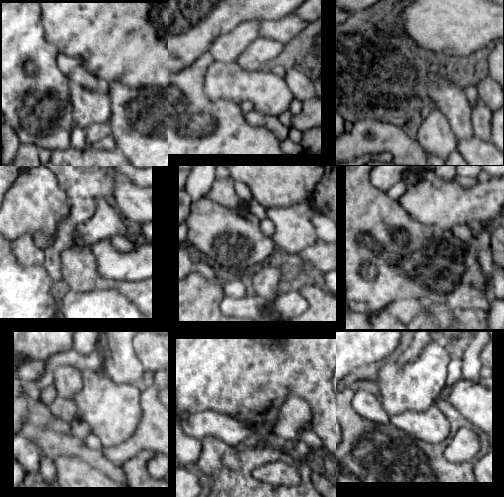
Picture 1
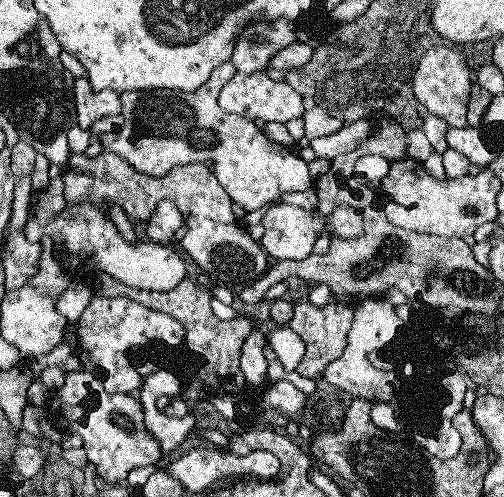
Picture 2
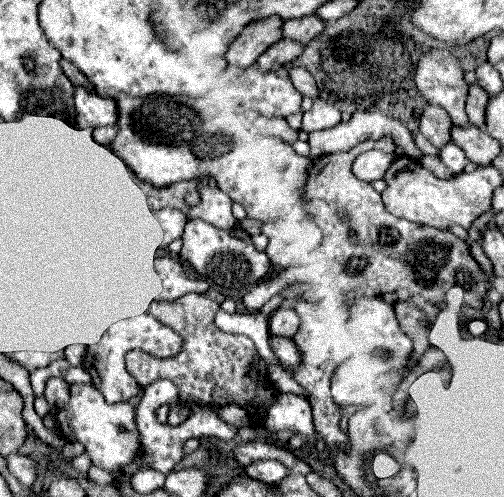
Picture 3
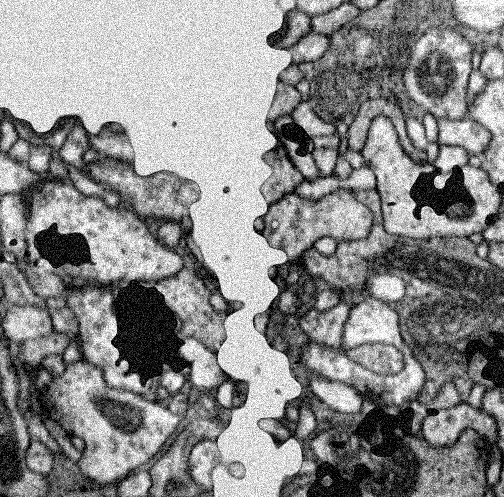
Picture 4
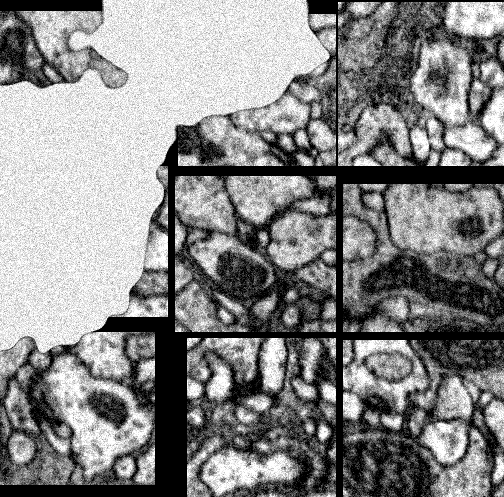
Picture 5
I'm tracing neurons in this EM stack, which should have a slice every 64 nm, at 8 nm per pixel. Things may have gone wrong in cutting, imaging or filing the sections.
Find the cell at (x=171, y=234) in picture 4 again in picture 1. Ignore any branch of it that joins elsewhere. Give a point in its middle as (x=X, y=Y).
(x=140, y=204)

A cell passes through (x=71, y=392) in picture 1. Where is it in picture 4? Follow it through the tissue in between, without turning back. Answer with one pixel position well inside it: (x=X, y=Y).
(x=54, y=365)

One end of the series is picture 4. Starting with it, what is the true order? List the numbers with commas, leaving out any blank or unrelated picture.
4, 5, 2, 3, 1

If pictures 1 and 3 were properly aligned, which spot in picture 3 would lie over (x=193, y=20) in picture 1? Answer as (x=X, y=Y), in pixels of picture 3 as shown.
(x=203, y=25)

